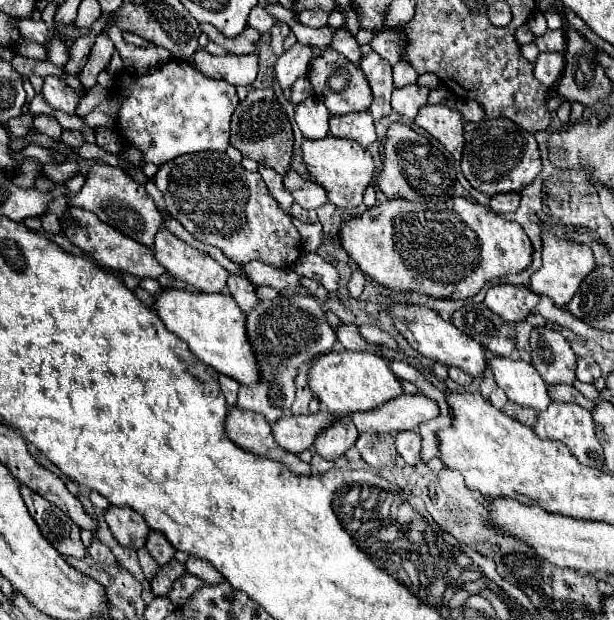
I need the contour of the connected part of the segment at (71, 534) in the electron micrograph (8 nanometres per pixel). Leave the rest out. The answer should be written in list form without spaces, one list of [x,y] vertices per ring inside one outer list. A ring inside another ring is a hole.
[[[22,487],[22,497],[42,535],[60,555],[74,559],[82,559],[86,555],[86,547],[80,541],[80,527],[68,515],[64,515],[62,509],[28,487]]]

